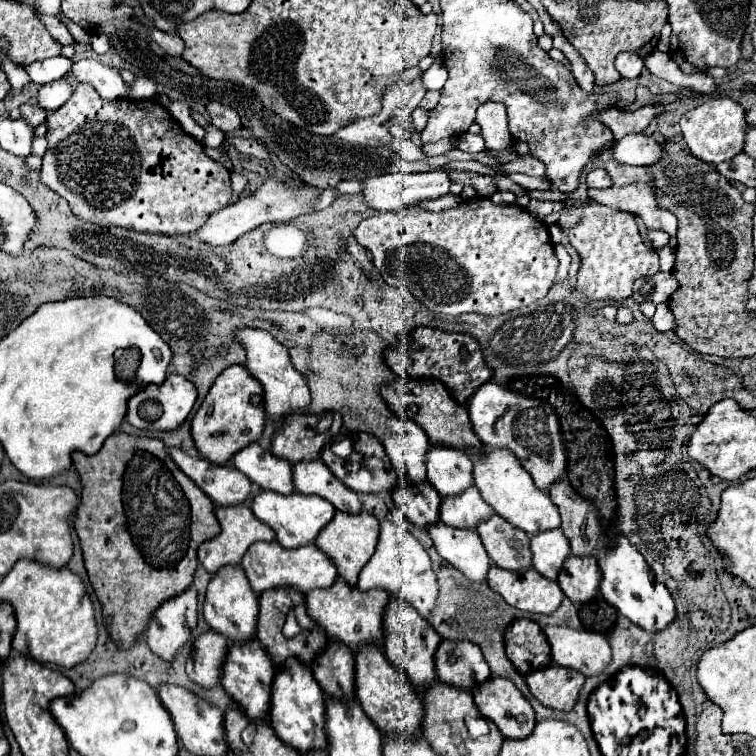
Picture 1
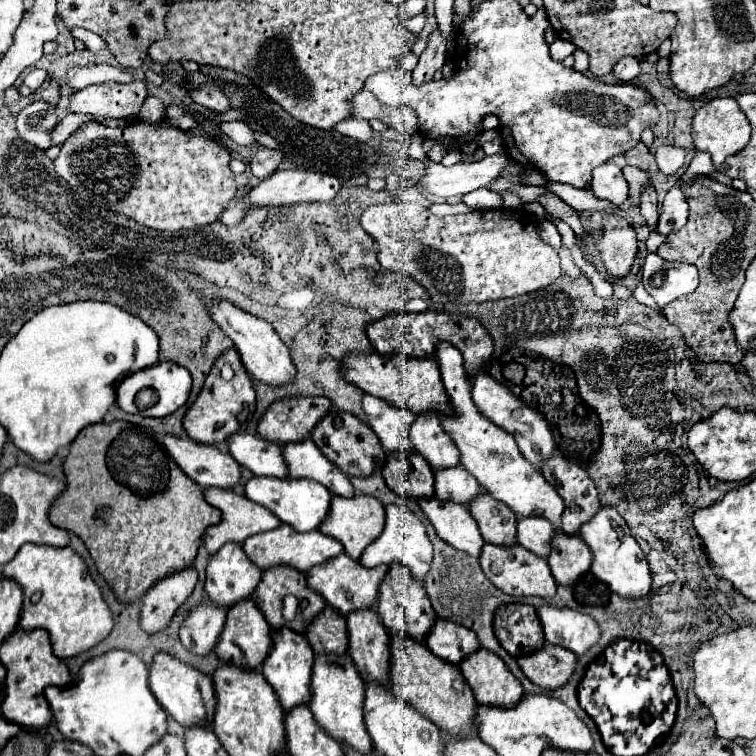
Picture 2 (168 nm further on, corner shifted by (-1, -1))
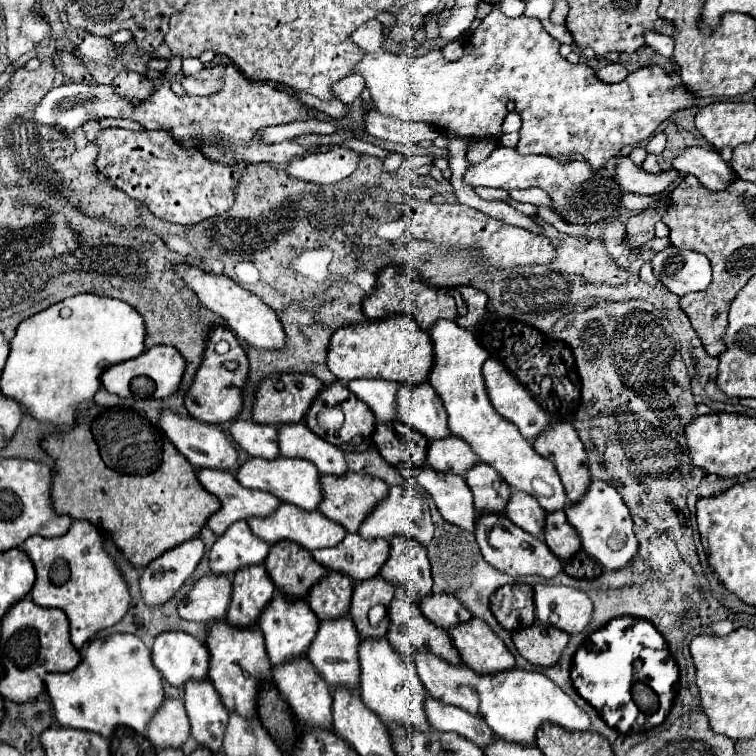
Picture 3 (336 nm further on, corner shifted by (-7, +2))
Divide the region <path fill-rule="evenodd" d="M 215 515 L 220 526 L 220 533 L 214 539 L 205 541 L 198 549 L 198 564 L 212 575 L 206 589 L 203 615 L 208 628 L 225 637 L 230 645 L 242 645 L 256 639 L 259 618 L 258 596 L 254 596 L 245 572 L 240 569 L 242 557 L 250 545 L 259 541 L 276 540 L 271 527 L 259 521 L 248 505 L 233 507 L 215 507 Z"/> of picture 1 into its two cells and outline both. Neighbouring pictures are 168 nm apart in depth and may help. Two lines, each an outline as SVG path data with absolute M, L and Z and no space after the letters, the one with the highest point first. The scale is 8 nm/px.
M248 505L216 506L215 515L220 526L220 533L214 539L205 541L197 551L198 564L201 564L210 575L215 575L226 566L240 566L242 557L245 556L246 551L250 549L250 545L253 543L276 540L274 530L259 521Z
M226 566L212 575L206 589L203 615L208 628L225 637L230 645L242 645L256 639L259 618L258 596L254 596L245 572L238 567Z

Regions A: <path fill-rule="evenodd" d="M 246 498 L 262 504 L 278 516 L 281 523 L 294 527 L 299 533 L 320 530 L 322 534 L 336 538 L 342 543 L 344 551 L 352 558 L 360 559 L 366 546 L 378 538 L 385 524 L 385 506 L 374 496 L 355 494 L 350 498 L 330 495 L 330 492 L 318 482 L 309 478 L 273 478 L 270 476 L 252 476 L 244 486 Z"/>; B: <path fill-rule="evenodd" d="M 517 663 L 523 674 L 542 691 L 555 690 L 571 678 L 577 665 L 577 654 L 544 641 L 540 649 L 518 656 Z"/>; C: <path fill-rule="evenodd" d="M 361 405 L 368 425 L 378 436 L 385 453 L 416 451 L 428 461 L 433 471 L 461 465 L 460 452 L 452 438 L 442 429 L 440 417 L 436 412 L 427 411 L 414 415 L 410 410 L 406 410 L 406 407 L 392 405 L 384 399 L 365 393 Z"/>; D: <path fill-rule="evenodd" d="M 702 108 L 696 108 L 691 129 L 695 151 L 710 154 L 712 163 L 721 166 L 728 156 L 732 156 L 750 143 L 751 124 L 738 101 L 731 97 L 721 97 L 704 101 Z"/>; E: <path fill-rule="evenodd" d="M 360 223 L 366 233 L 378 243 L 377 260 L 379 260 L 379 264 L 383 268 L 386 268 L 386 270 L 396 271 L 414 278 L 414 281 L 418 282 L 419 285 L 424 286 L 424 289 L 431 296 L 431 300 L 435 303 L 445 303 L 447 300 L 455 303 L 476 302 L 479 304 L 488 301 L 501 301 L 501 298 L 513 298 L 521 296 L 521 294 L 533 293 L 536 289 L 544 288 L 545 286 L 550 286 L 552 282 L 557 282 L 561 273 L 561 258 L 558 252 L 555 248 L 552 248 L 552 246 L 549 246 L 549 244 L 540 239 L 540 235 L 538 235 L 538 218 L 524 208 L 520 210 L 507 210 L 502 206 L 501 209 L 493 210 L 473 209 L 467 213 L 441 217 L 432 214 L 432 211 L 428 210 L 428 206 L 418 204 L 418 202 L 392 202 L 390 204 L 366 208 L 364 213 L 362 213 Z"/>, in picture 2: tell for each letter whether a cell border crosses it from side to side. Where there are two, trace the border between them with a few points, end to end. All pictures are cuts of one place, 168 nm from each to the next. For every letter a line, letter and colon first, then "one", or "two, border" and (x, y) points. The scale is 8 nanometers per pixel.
A: two, border (331, 495), (327, 514), (317, 528)
B: one
C: two, border (415, 415), (414, 421), (409, 426), (409, 439), (412, 449)
D: one
E: one

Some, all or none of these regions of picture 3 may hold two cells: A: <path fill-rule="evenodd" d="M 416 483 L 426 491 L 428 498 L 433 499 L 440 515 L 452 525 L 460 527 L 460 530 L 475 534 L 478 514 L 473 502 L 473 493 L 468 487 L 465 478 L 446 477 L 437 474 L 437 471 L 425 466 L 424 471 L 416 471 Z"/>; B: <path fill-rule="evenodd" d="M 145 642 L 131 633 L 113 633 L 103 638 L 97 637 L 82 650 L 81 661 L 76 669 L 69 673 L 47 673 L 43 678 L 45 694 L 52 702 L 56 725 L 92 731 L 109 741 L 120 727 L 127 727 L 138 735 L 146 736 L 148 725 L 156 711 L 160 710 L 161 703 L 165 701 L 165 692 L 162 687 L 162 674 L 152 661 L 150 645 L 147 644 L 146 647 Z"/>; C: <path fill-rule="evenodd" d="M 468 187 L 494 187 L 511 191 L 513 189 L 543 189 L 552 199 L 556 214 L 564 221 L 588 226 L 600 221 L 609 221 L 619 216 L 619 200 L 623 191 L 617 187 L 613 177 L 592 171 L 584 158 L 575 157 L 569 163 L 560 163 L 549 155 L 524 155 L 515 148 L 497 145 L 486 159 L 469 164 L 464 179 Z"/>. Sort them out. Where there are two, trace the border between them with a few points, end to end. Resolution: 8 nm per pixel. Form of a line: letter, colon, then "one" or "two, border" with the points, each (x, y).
A: one
B: one
C: one

